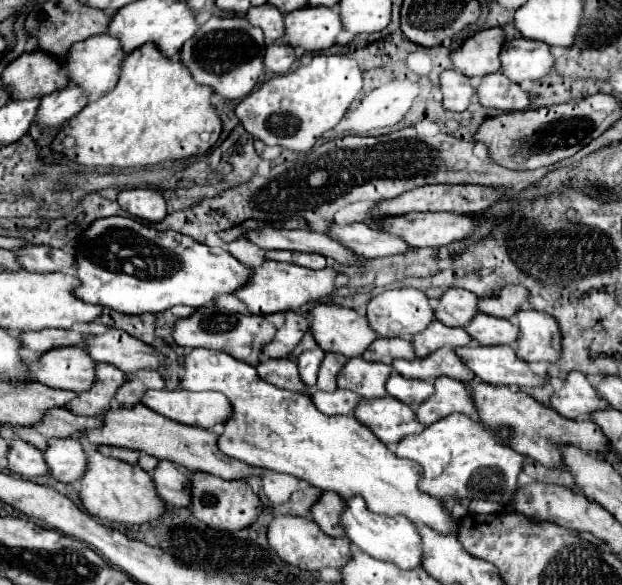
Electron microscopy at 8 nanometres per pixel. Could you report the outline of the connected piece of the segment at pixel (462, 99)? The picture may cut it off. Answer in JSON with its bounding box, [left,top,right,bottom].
[441,71,475,111]

